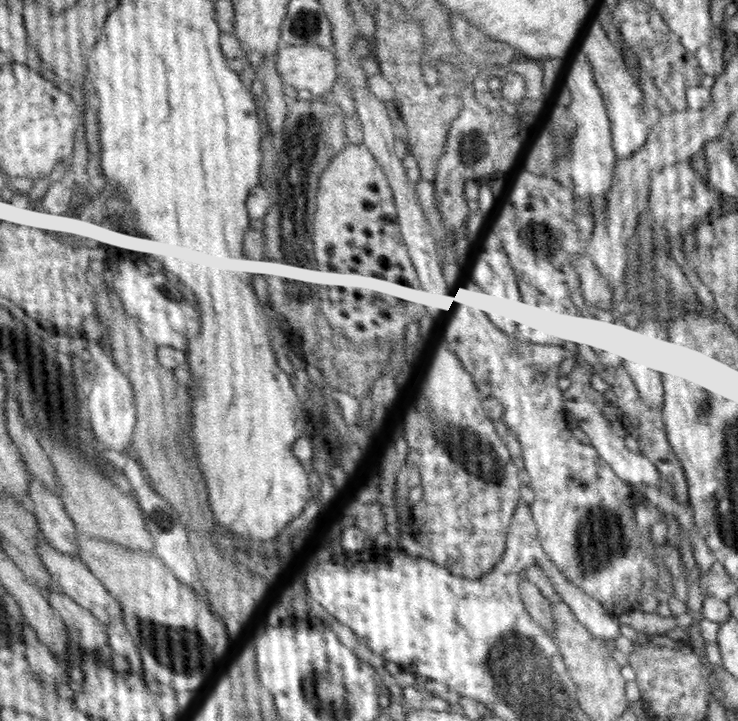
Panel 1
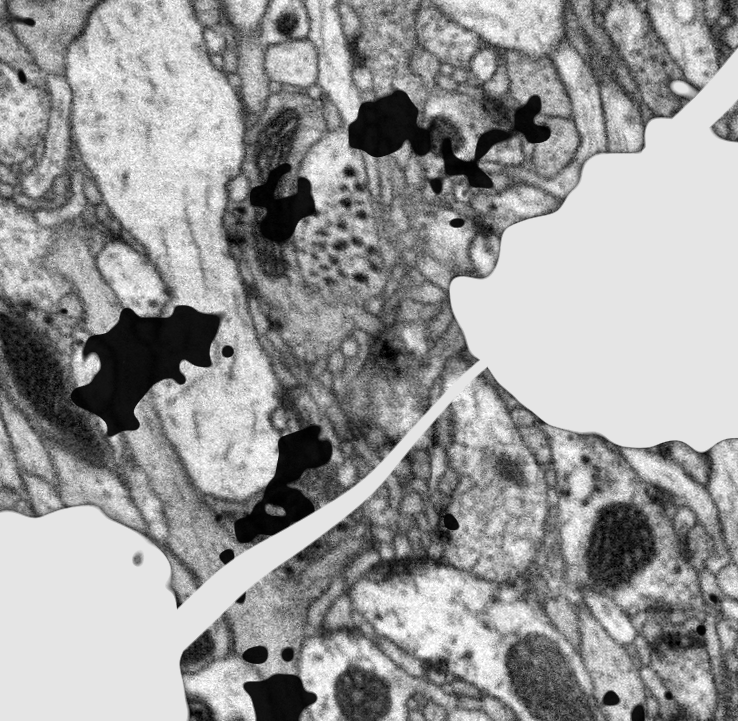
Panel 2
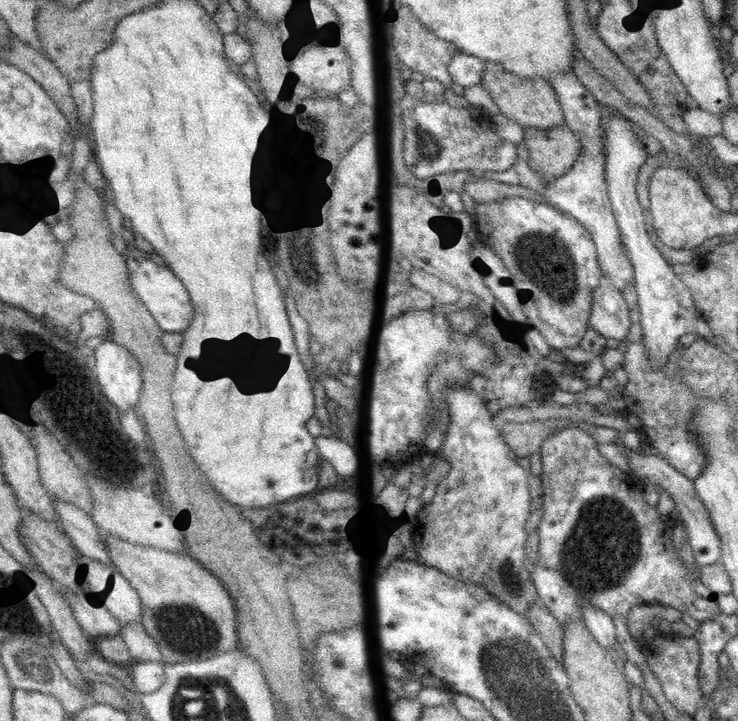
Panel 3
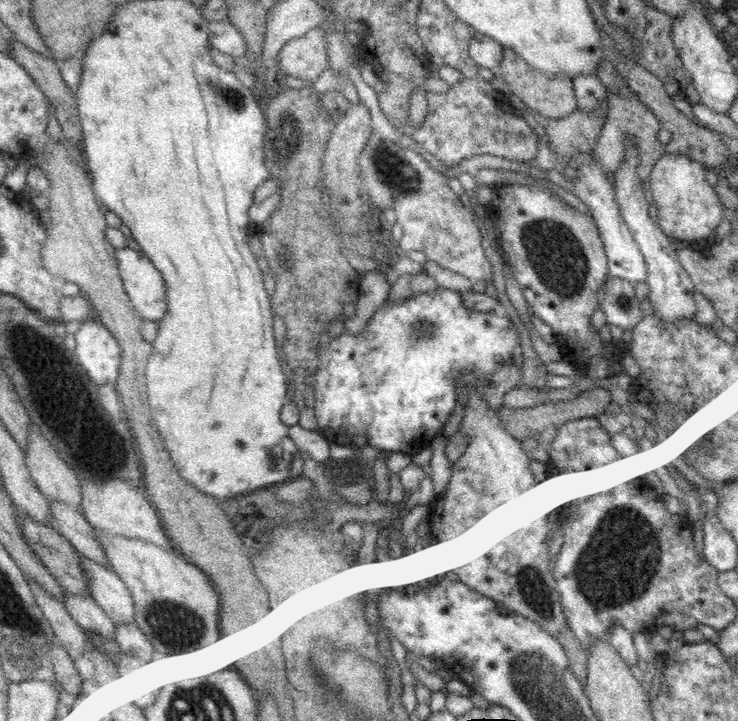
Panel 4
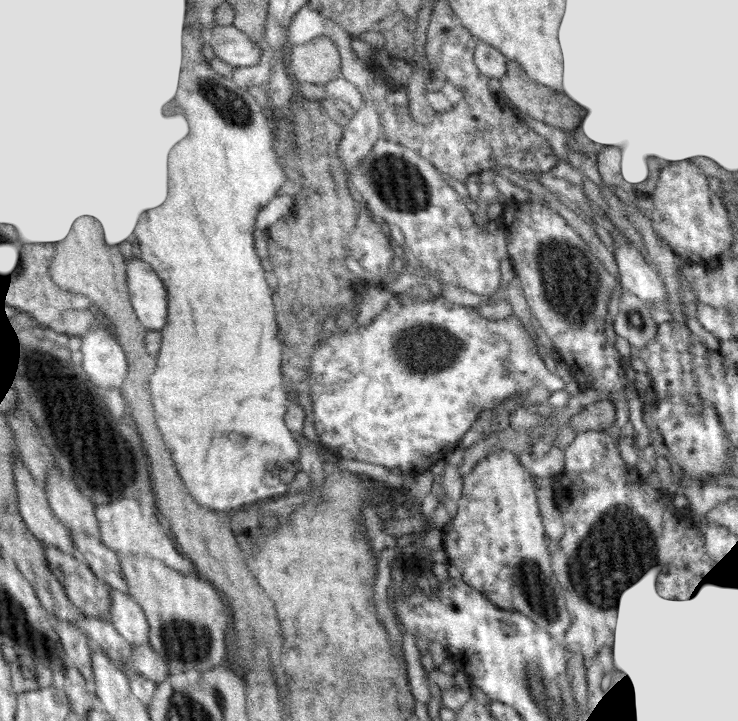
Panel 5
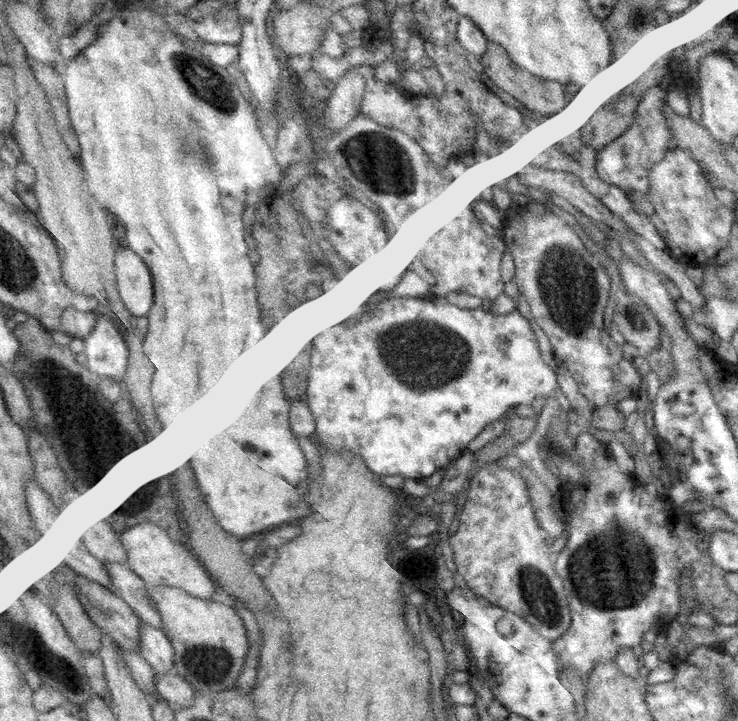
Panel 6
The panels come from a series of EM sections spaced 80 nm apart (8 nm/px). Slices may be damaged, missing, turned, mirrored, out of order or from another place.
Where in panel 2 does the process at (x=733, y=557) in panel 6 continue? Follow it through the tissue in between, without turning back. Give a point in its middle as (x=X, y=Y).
(x=657, y=469)

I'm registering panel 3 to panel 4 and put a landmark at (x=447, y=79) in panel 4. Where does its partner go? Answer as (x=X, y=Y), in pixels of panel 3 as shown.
(x=424, y=94)

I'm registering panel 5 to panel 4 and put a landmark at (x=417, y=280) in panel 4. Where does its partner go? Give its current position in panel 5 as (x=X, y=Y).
(x=423, y=292)

